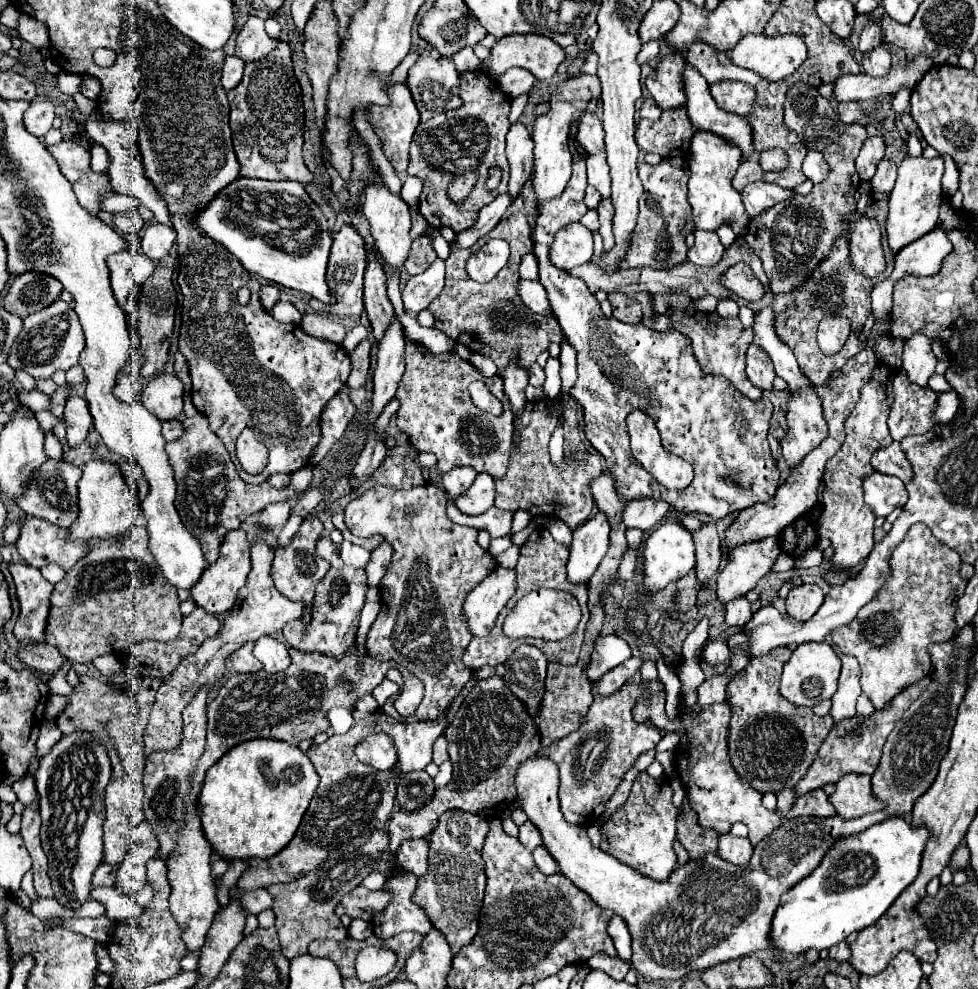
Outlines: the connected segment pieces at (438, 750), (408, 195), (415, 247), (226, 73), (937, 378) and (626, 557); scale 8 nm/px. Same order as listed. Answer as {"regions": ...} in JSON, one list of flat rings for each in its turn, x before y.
{"regions":[[[439,736,433,744,433,762,439,766,441,762,445,762,449,756,447,756,447,740,445,736]],[[407,178,403,188,401,188,401,198,409,204,409,206,415,206,419,196,421,196,421,188,423,188,423,180,419,178]],[[419,236,417,240,413,240,409,256,405,260,405,270,409,276,415,276,419,272,425,272,425,268,435,260,435,250,433,250,433,242,429,236]],[[227,56,225,58,225,66,221,70,221,86,225,90,231,90,239,84,239,80,243,78,243,66,245,66,245,62,239,60,237,56]],[[937,373,930,377,928,381,928,386,938,394,947,392,952,389,952,387,945,378,945,375]],[[627,548,623,552,621,564,619,564,619,574,621,574,623,580,629,580,629,578,635,576,635,570,637,570,637,550]]]}

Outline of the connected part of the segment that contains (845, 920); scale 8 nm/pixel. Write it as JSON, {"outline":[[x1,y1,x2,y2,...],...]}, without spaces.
{"outline":[[887,818,865,832,853,834,853,836,839,836,823,856,819,868,815,868,809,876,799,880,793,888,789,888,781,896,781,904,775,910,773,922,771,922,771,944,773,950,777,952,777,962,779,964,789,964,795,960,799,954,807,950,827,950,833,944,845,940,851,932,859,932,871,924,875,924,885,910,895,902,895,898,917,878,919,874,919,864,921,864,921,854,923,848,929,840,927,828,917,828,913,830,909,820,905,818]]}

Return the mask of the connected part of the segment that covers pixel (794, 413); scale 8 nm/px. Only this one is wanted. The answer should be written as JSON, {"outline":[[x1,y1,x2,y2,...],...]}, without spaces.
{"outline":[[811,384,801,390,791,390,787,402,787,436,781,440,789,468,795,468,795,464,799,464,811,448,817,448,825,436,827,424,815,386]]}

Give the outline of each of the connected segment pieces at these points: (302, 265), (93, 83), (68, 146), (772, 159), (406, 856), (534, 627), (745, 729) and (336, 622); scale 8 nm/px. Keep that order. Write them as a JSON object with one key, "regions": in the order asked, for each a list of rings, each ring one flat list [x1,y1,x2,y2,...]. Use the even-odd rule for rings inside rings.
{"regions":[[[237,178,223,192,219,192,219,196,195,218,195,226,203,234,211,236,211,240,223,244,231,254,235,254,249,274,257,274,289,290,311,294,315,300,325,304,335,302,325,282,325,268,333,242,332,233,327,228,327,218,309,198,303,184],[265,194,295,196,303,204,303,212,281,214,279,220,273,210,269,212,261,206,265,204]],[[81,76,81,80,83,80,83,84,81,84,81,93,89,99,97,100,101,90,99,80,93,78,93,76]],[[63,140,55,146,49,146,49,152,57,160,61,174,71,182,73,192,79,198,79,204,87,208,91,214,97,214,99,198,101,194,111,190,111,184,107,176,95,174,89,168,89,160,91,160,89,150,71,140]],[[767,150,767,152,761,152,761,168,763,170,781,170,785,164,787,164,787,154,783,150]],[[425,838,405,840,397,848,397,862,407,872,413,872,415,876,425,876,427,874,427,852,429,852,429,844]],[[533,590,527,596,523,596,515,608,509,612,509,616,503,622,503,632,509,638,541,638,541,640,561,640,569,636,577,622,579,622,581,610,569,592,561,590]],[[775,648,765,656,751,658,745,672,735,676,727,688,727,702,733,708,729,756,737,774,759,792,793,788,805,776,833,726,831,716,821,718,811,708,797,708,779,696,779,676,789,656,789,648]],[[321,536,317,540,317,554,325,558,331,564,331,568,317,586,317,594,313,600,313,620,309,624,299,624,299,620,289,622,281,632,291,648,303,652,323,652,329,656,341,656,355,642,355,634,359,628,359,614,365,604,367,578,361,568,351,568,343,564,343,560,339,558,339,550,329,536]]]}

